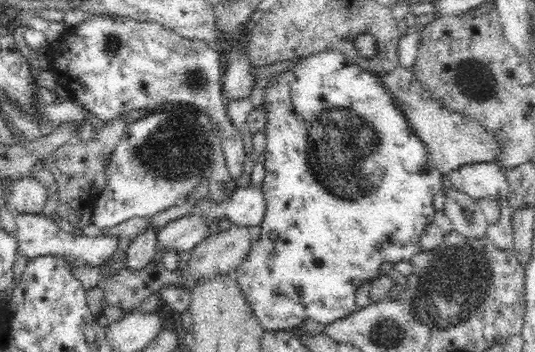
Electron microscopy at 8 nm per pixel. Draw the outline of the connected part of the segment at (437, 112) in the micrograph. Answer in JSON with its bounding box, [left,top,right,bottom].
[380,66,500,178]

